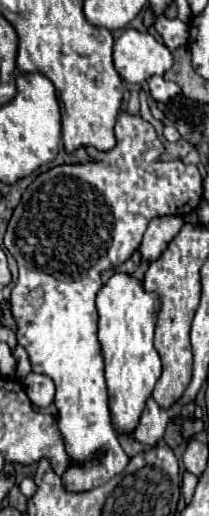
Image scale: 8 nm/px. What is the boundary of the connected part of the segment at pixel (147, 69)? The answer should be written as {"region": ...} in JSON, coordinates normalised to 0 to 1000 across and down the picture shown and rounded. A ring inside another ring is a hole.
{"region":[[[598,56],[541,87],[550,138],[608,161],[684,161],[732,145],[780,145],[828,126],[818,99],[713,64]]]}

